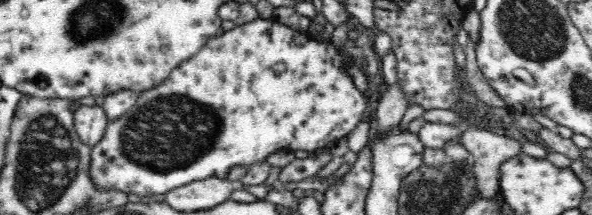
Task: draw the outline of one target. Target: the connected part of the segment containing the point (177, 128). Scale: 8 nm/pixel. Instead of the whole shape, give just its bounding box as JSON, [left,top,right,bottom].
[90,18,367,198]

